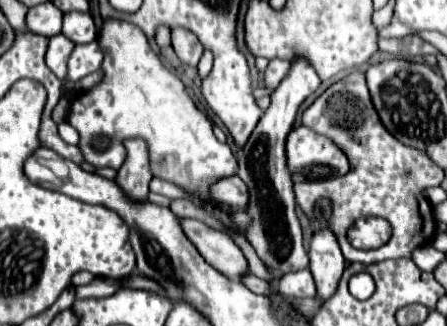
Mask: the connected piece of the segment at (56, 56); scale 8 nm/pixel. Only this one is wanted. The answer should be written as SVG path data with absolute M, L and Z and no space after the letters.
M57 34L57 36L49 38L49 48L47 48L45 62L47 62L49 70L59 80L63 80L65 74L67 74L67 60L69 60L69 54L73 52L73 48L75 48L75 44L69 38L65 38L63 34Z

